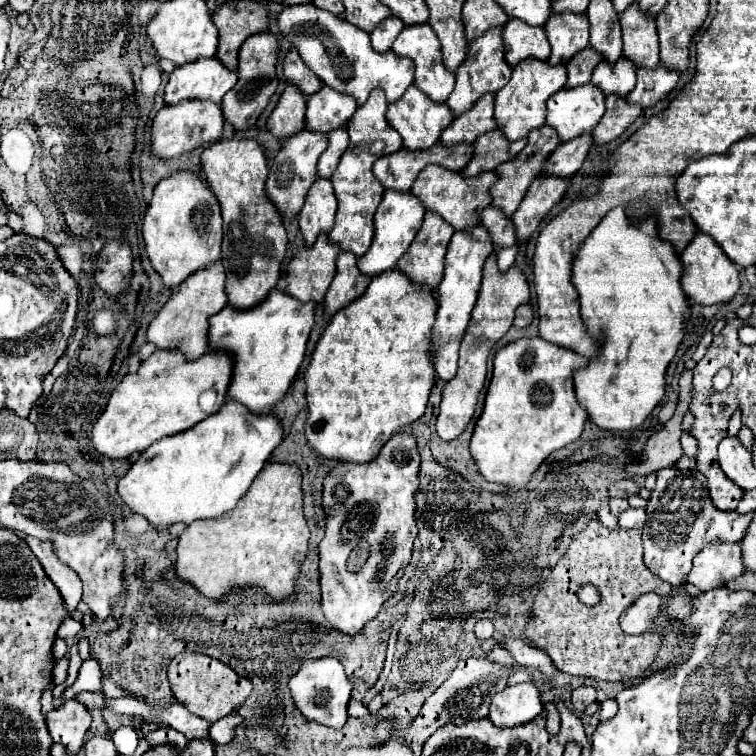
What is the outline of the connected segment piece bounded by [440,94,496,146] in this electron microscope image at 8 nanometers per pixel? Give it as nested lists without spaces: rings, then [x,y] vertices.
[[[486,94],[486,98],[480,98],[474,104],[474,110],[468,110],[462,114],[462,118],[454,118],[452,124],[442,132],[440,142],[444,146],[454,146],[454,144],[474,144],[476,138],[482,134],[494,130],[494,94]]]

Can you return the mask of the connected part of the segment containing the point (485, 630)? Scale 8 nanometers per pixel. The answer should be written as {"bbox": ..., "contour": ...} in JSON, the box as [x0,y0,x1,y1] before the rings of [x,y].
{"bbox":[474,620,494,640],"contour":[[[478,620],[476,626],[474,626],[474,632],[476,632],[478,640],[488,640],[488,638],[492,638],[494,626],[492,626],[490,620]]]}

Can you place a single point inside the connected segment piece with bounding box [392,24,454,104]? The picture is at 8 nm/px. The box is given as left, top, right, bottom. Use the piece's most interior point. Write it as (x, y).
(419, 43)

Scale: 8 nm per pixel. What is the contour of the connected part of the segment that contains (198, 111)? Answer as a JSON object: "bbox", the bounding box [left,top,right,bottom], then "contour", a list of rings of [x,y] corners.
{"bbox":[150,102,224,160],"contour":[[[180,102],[178,106],[164,106],[152,120],[152,140],[150,140],[150,156],[158,160],[172,160],[180,158],[202,144],[216,142],[222,136],[224,116],[220,104],[214,106],[212,102]]]}

